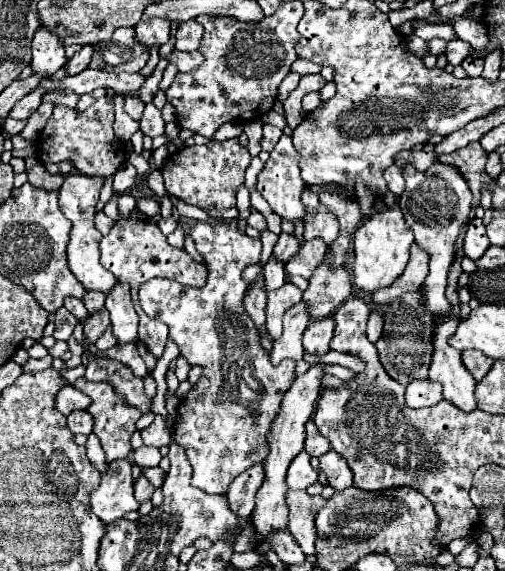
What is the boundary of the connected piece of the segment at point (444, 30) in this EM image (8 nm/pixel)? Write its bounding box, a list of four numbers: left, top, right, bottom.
[412,20,456,40]

